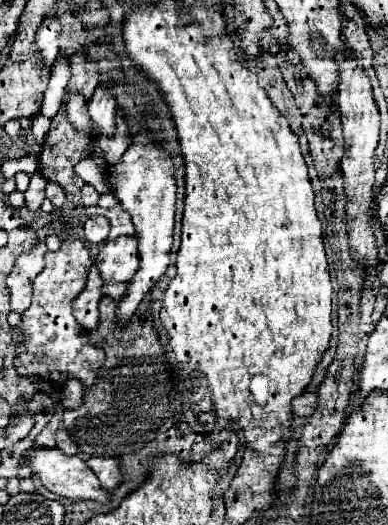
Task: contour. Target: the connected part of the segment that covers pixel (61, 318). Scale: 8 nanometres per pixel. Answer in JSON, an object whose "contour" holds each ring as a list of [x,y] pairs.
{"contour":[[[64,236],[62,238],[62,246],[60,250],[56,252],[48,252],[44,256],[44,270],[36,276],[34,280],[34,298],[32,298],[32,304],[30,308],[22,314],[22,326],[16,328],[16,330],[22,330],[24,334],[24,340],[18,344],[18,354],[16,354],[16,366],[18,366],[18,372],[22,376],[26,374],[34,374],[34,376],[40,376],[48,382],[54,382],[58,386],[64,386],[68,378],[76,376],[84,382],[84,390],[88,390],[92,384],[94,384],[94,378],[96,378],[96,372],[98,368],[104,364],[104,350],[96,348],[92,342],[88,342],[82,326],[76,322],[74,314],[72,314],[72,300],[80,294],[80,290],[84,288],[84,282],[86,282],[86,276],[88,276],[88,270],[92,266],[92,260],[90,260],[90,254],[88,250],[84,248],[84,244],[72,236]]]}

